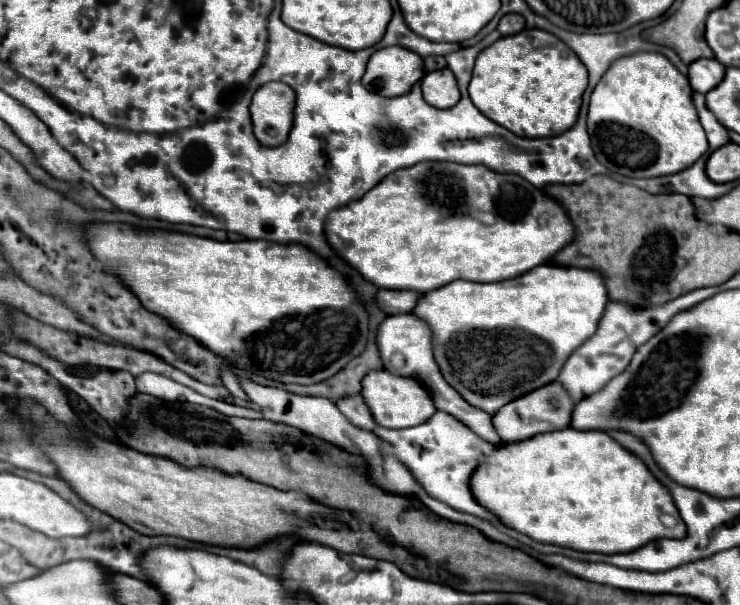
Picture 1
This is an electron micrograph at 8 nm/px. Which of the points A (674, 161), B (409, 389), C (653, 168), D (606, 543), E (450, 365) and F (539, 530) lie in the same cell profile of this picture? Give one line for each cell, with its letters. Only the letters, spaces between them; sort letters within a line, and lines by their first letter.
A C
B
D F
E

